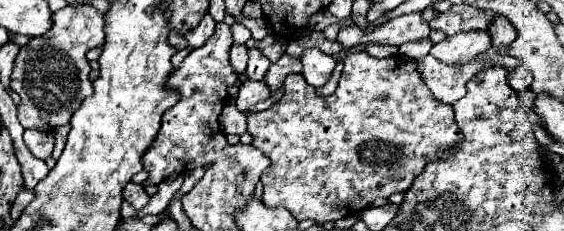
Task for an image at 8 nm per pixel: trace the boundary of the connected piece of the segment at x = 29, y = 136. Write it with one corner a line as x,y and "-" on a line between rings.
27,129
23,133
25,145
29,147
29,151
37,157
37,159
47,159
53,153
53,143
55,137
53,133
45,133
45,131
37,131
37,129

